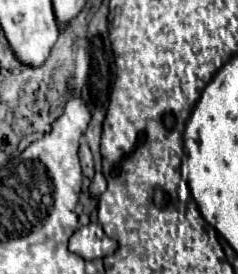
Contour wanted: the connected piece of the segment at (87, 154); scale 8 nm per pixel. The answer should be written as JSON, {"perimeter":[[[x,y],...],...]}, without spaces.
{"perimeter":[[[81,140],[79,158],[81,158],[81,166],[83,166],[83,176],[91,178],[93,176],[93,156],[91,156],[91,150],[89,150],[89,146],[87,146],[85,140]]]}

